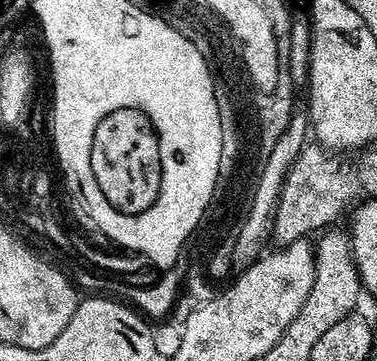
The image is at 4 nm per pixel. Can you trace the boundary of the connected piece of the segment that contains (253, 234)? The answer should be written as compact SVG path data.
M301 99L294 102L294 110L284 129L281 137L275 143L271 151L270 159L261 175L260 182L256 189L248 217L239 231L239 237L235 241L233 250L232 267L234 272L241 272L256 262L260 255L266 250L265 245L272 240L272 227L275 224L276 205L279 203L279 191L283 187L283 179L286 170L294 161L301 149L306 146L309 137L310 116L308 115L309 105L306 100Z

